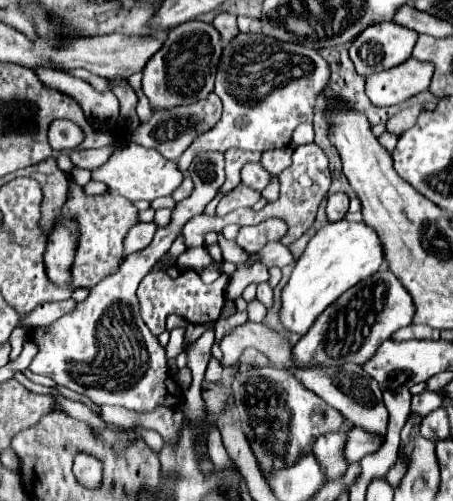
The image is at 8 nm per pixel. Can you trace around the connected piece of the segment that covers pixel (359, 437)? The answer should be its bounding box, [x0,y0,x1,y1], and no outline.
[344,427,382,463]

